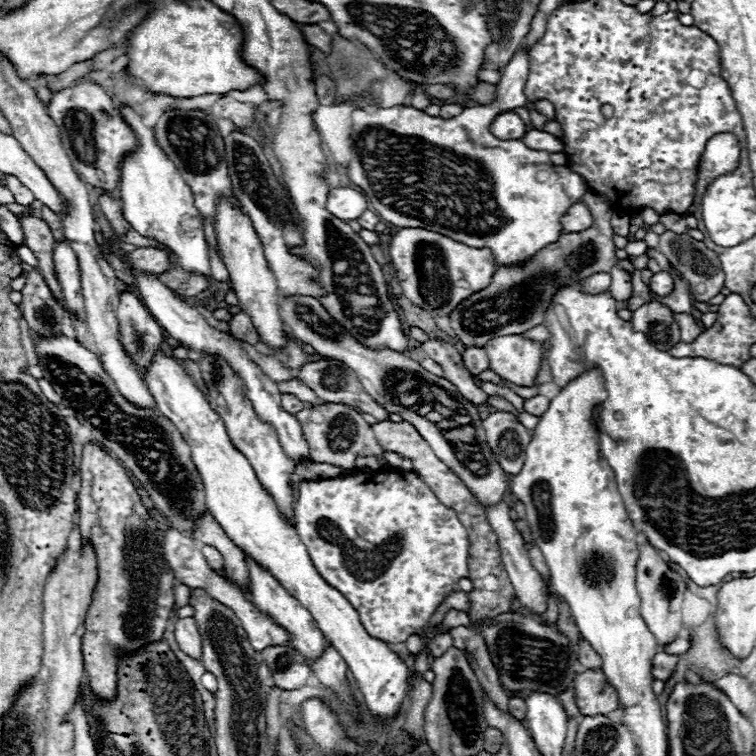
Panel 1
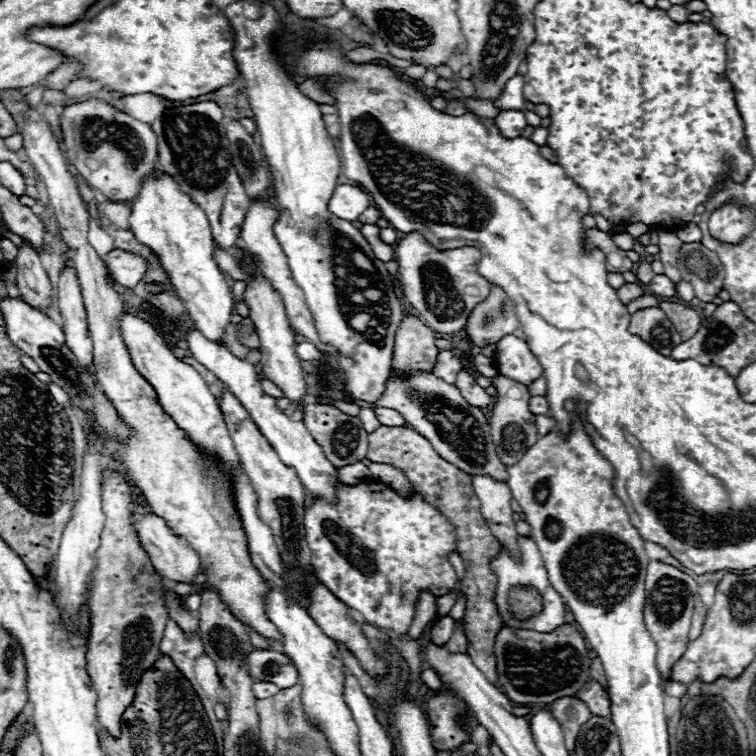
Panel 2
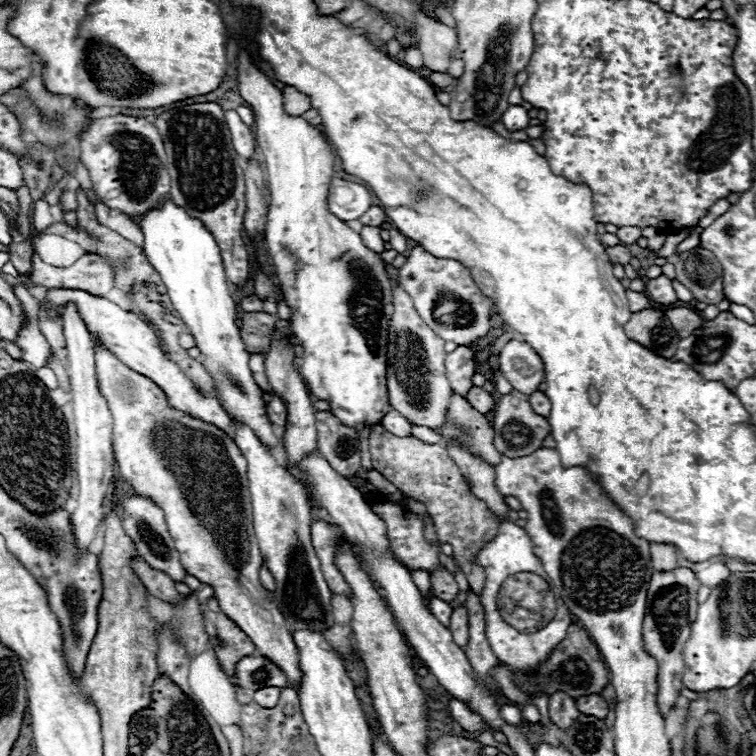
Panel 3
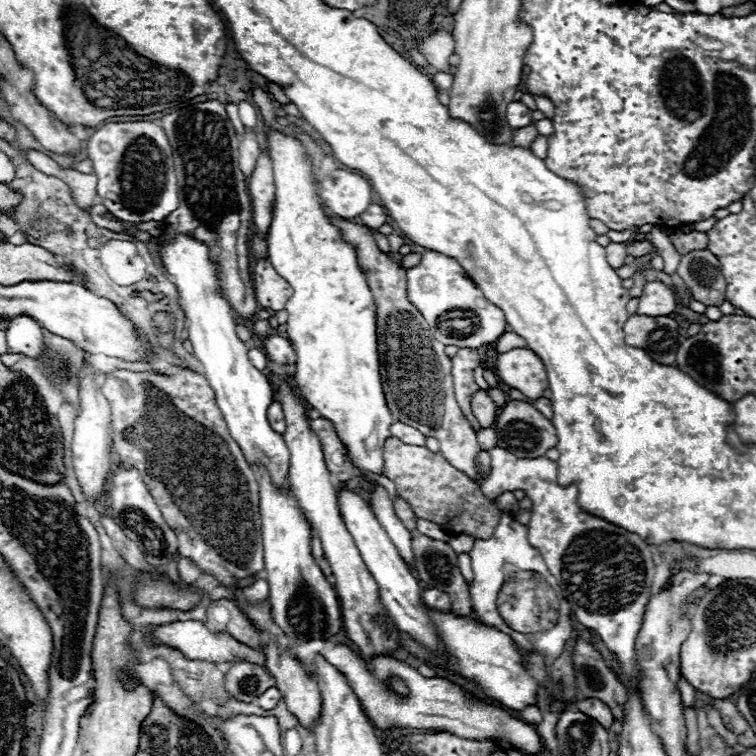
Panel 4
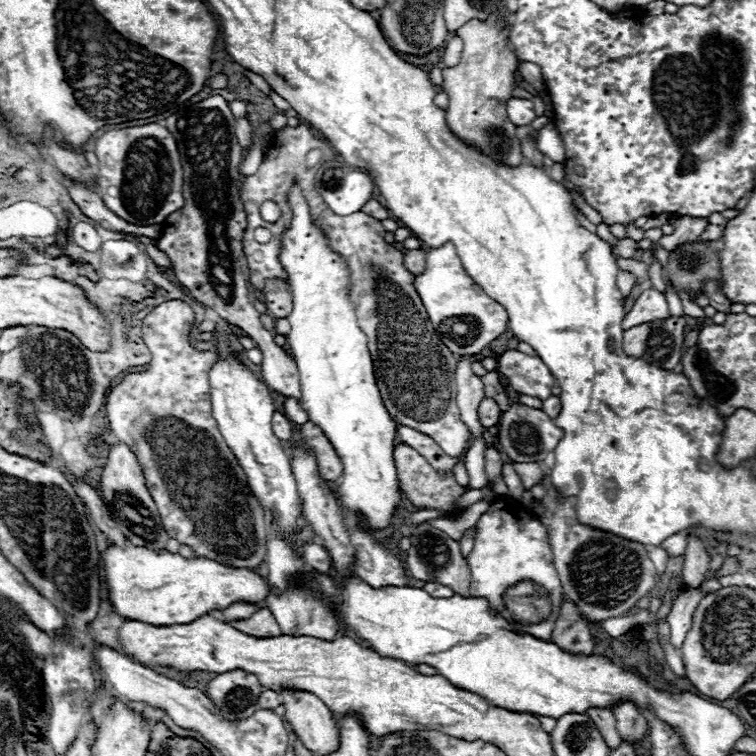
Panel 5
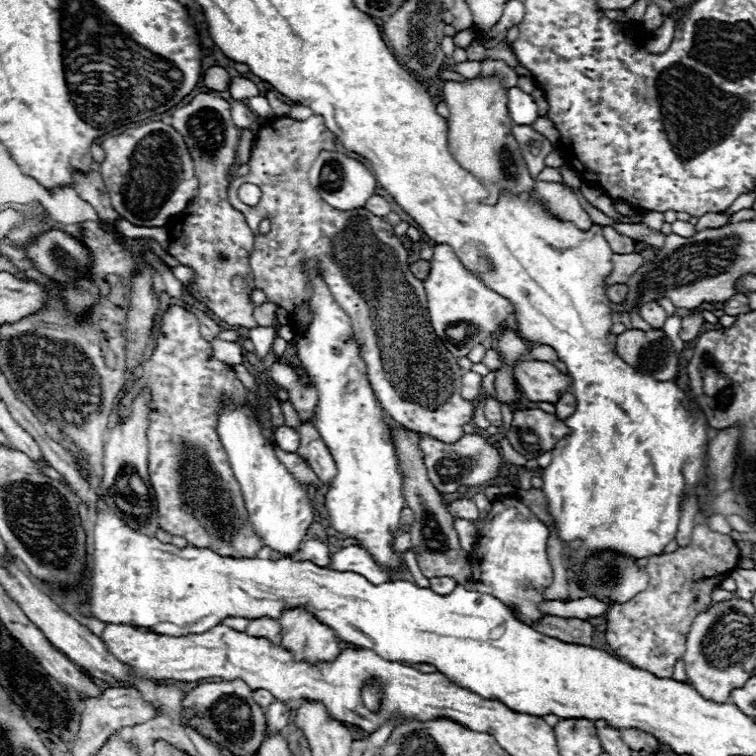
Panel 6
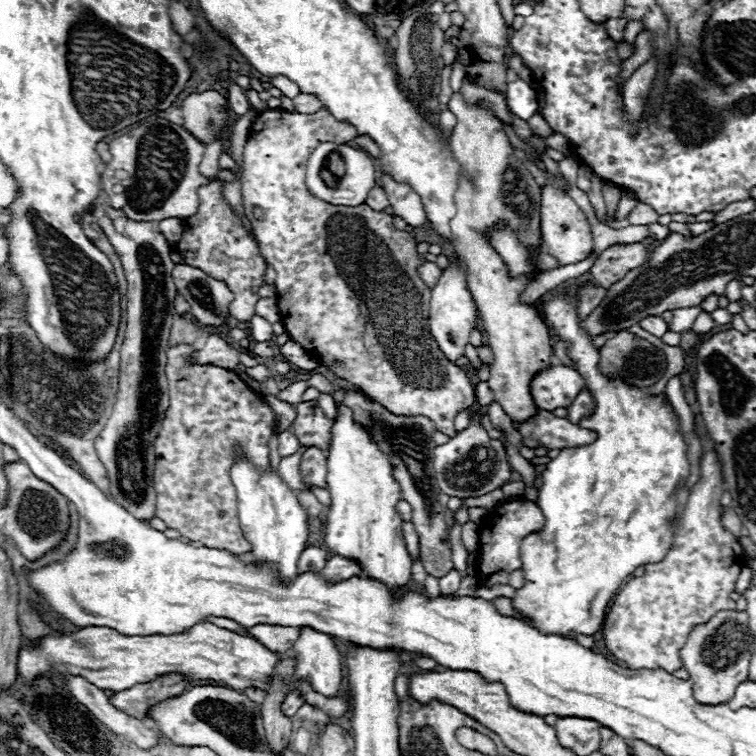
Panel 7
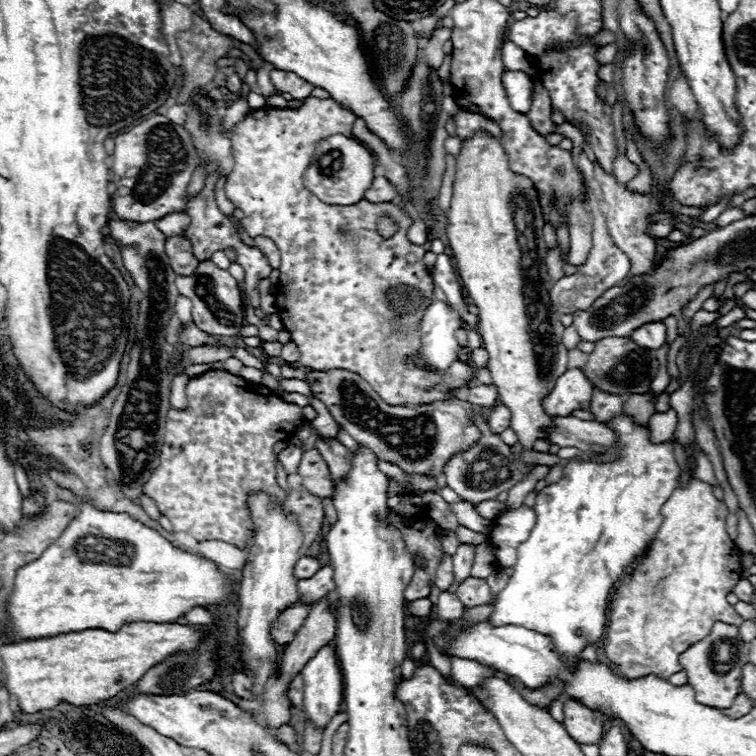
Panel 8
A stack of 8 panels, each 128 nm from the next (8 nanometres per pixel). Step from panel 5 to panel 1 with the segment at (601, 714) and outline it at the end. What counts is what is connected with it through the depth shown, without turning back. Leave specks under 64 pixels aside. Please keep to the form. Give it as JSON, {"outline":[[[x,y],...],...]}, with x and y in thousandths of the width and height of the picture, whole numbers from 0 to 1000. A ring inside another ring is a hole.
{"outline":[[[775,886],[759,897],[762,931],[772,947],[807,944],[817,937],[815,913],[804,905],[796,886]]]}

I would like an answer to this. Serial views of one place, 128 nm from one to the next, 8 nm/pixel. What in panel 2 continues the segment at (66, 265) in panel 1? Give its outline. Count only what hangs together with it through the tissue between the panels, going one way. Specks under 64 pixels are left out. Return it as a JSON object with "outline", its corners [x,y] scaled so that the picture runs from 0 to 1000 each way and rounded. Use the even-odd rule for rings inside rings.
{"outline":[[[87,354],[79,362],[77,402],[79,402],[79,418],[85,423],[82,437],[87,439],[87,455],[93,455],[93,463],[98,466],[101,476],[111,487],[124,492],[124,471],[122,471],[116,426],[114,426],[114,407],[98,354]]]}

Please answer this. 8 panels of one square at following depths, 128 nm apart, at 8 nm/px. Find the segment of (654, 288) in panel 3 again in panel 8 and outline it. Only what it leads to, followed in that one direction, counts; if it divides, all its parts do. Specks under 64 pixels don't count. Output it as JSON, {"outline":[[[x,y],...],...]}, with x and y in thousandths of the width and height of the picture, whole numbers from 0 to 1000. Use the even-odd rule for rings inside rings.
{"outline":[[[876,426],[852,429],[852,431],[847,431],[844,437],[839,437],[839,439],[833,442],[833,447],[836,447],[844,458],[849,458],[849,460],[854,460],[854,463],[870,463],[870,460],[878,455],[878,450],[881,450],[881,431],[878,431]]]}

